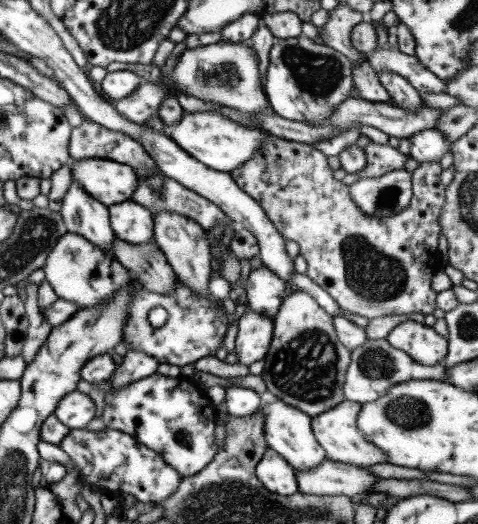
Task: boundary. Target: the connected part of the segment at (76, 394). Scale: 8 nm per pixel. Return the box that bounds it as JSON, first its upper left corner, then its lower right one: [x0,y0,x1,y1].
[52,389,95,430]

